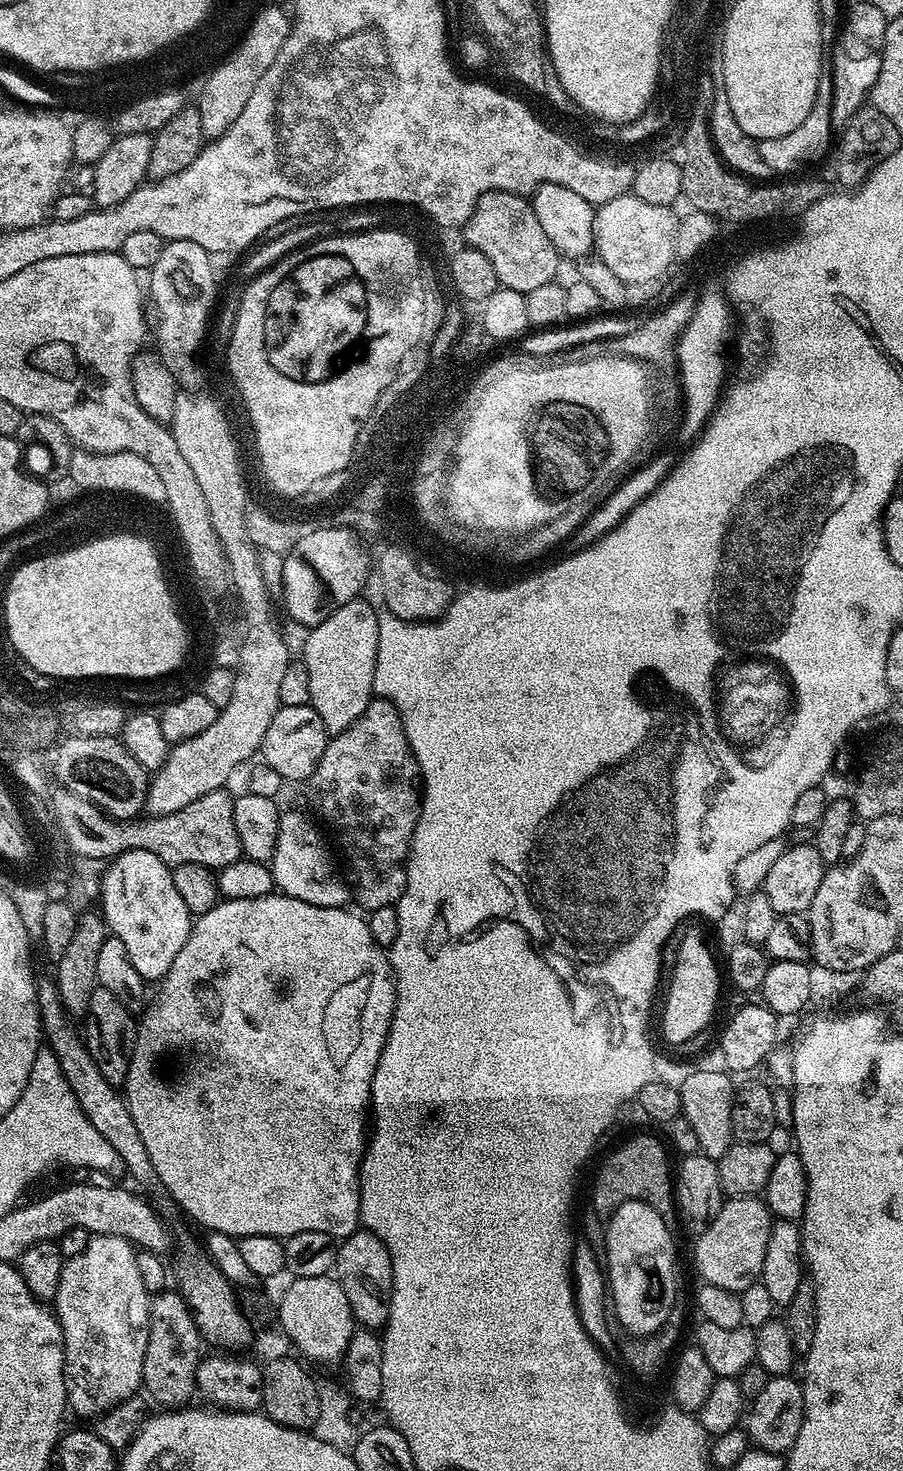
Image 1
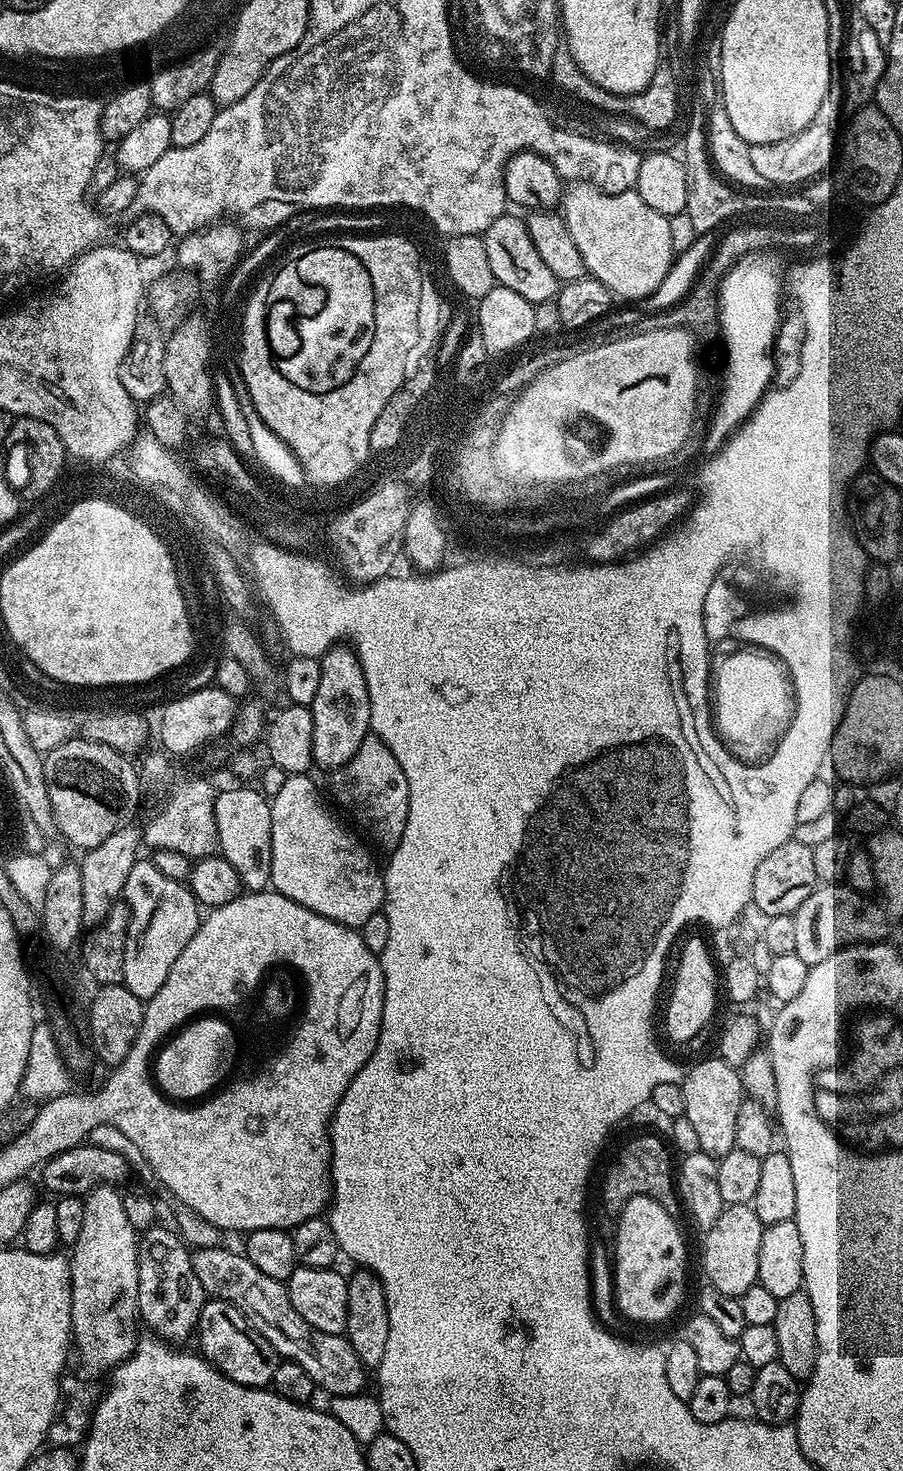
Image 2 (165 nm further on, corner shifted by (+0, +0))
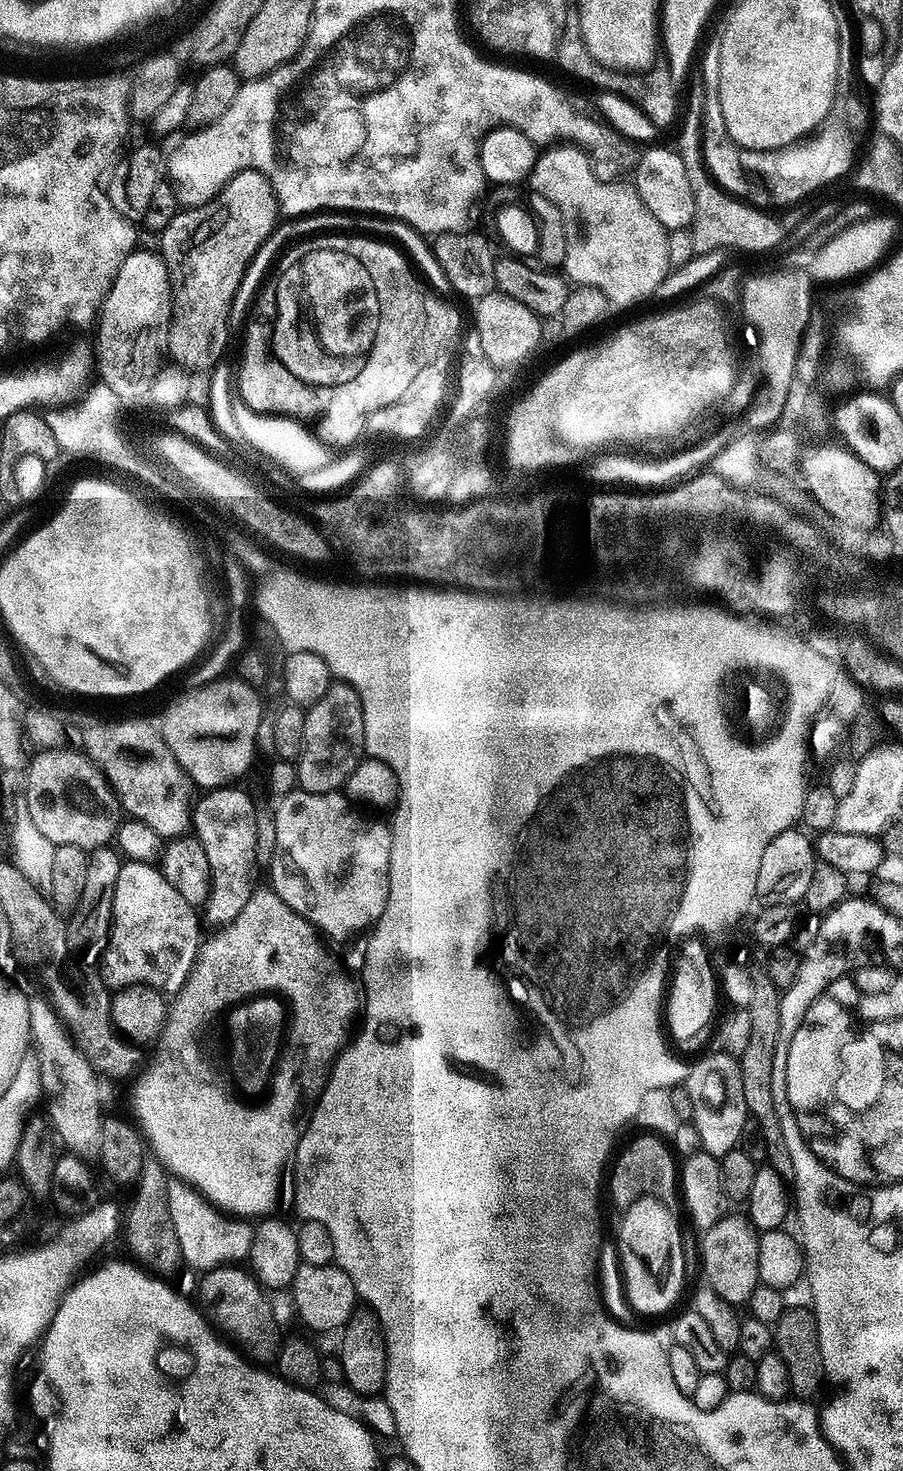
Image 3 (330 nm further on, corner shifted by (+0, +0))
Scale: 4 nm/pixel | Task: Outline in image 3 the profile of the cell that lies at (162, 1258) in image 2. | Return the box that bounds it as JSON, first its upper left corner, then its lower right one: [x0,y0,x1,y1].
[124,1154,183,1278]

